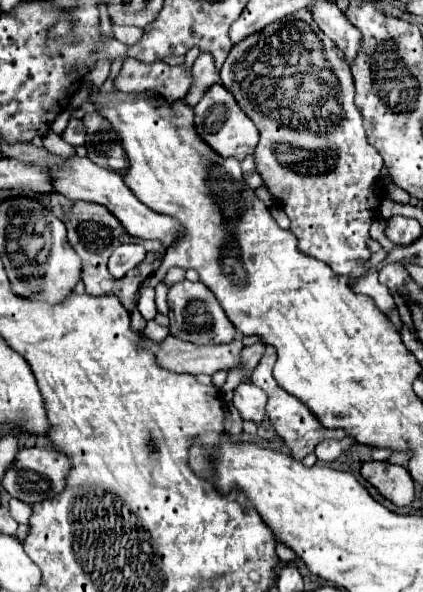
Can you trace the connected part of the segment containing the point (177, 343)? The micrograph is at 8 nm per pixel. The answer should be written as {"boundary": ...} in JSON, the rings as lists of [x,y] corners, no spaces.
{"boundary":[[[168,335],[160,345],[146,341],[148,349],[154,351],[156,361],[176,373],[206,373],[214,375],[220,369],[232,369],[240,361],[240,353],[244,349],[242,339],[234,339],[232,343],[220,345],[194,345],[182,341],[174,335]]]}

